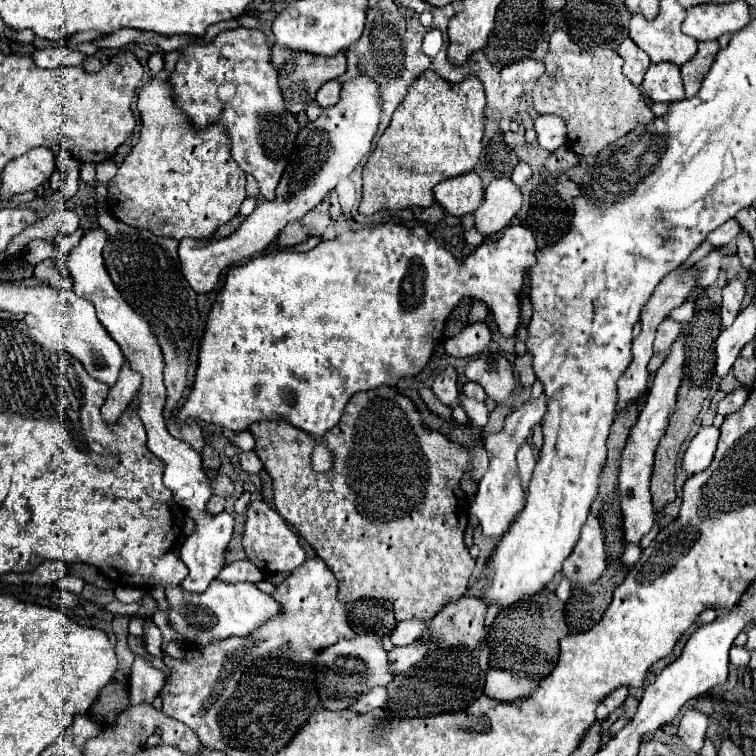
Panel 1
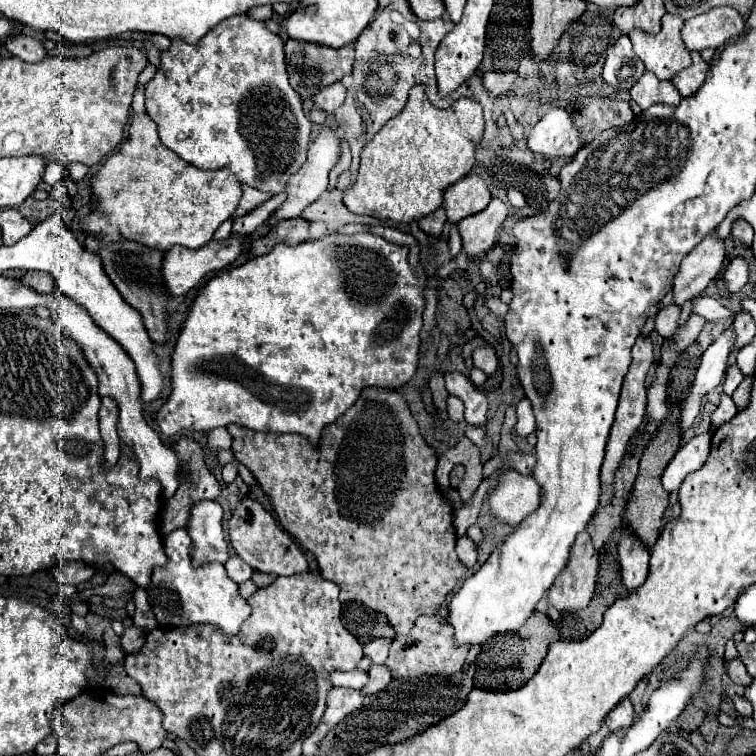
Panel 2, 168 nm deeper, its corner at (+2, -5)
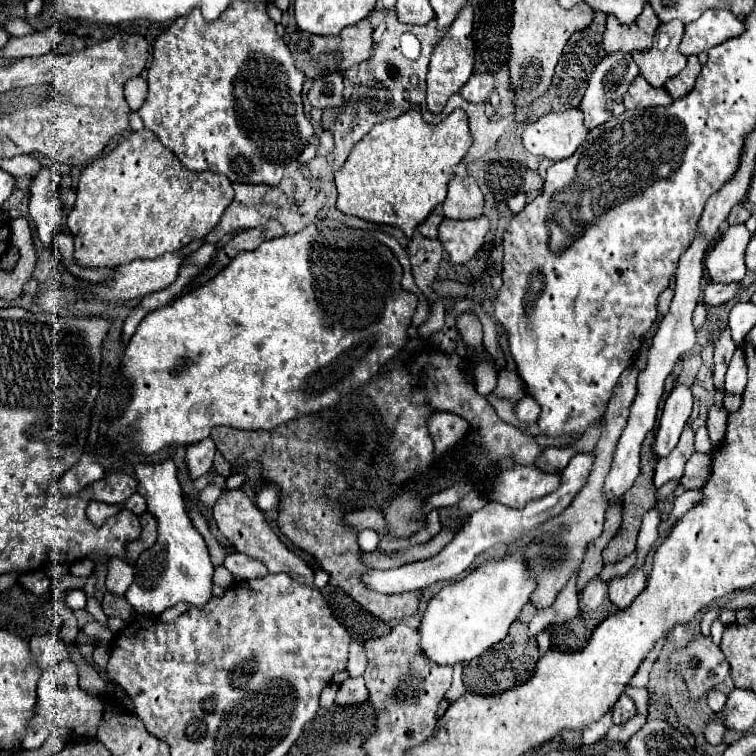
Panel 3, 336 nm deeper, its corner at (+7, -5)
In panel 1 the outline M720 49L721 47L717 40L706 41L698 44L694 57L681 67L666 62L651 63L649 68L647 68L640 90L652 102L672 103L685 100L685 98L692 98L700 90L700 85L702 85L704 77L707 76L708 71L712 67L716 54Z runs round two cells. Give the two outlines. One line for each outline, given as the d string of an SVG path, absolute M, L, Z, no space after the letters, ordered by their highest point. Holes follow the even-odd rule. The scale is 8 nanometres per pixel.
M717 40L699 43L694 57L680 67L685 98L692 98L700 90L700 85L702 85L704 77L707 76L720 49Z
M666 62L651 63L640 90L652 102L672 103L685 100L680 67Z

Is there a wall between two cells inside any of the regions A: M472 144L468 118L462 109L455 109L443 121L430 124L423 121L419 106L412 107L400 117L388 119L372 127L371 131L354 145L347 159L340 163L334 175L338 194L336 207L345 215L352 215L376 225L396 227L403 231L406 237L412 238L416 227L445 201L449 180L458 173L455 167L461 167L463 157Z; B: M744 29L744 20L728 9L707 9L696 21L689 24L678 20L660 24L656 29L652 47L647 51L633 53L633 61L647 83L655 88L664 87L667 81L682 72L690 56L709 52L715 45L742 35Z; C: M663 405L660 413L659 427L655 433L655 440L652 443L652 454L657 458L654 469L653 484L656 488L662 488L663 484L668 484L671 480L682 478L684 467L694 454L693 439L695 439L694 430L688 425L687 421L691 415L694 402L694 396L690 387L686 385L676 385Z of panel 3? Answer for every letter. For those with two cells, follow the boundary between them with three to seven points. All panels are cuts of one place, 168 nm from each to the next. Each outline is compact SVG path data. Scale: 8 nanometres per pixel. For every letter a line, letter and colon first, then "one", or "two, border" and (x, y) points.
A: one
B: two, border (684, 24), (684, 32), (677, 48), (688, 57)
C: two, border (687, 423), (680, 432), (678, 440), (670, 453), (657, 459)

